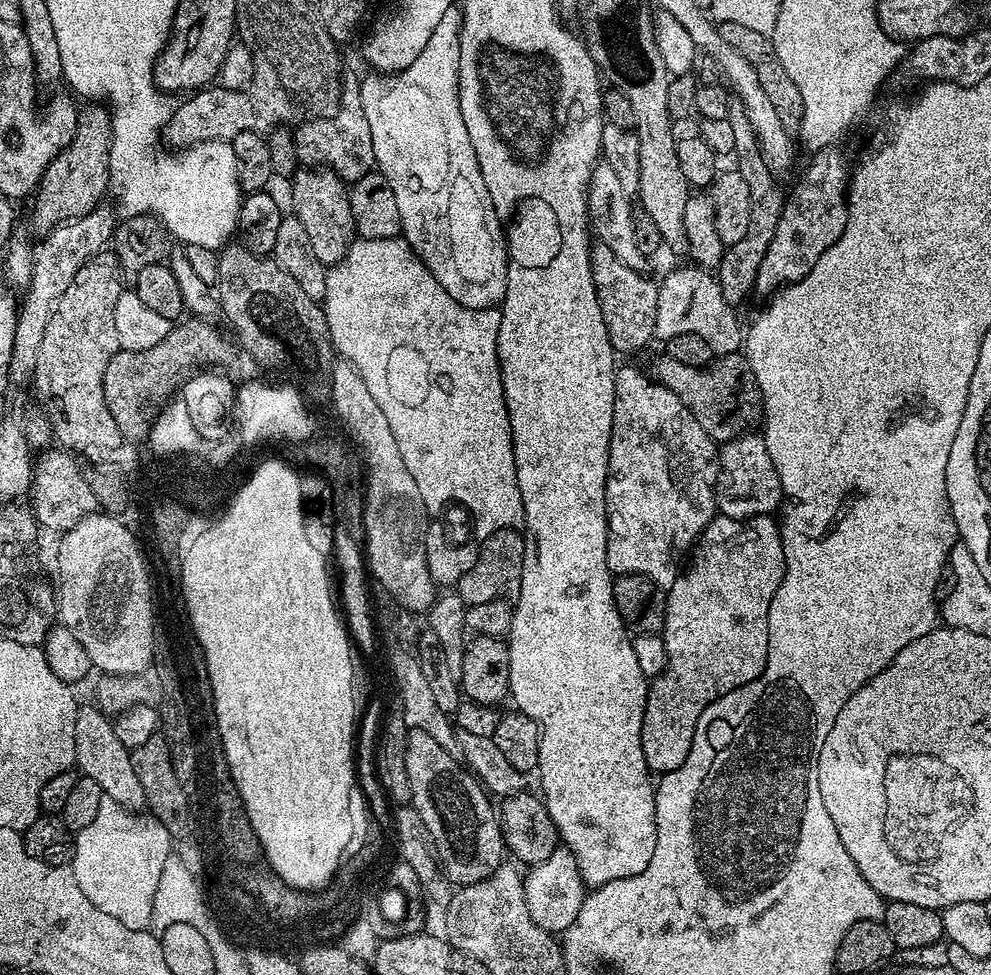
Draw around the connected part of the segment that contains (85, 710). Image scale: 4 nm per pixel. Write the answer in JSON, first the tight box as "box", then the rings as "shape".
{"box":[74,703,141,806],"shape":[[[81,703],[76,709],[74,746],[76,747],[75,767],[85,776],[94,778],[102,786],[105,797],[115,804],[129,806],[141,800],[140,786],[133,776],[132,754],[129,748],[118,742],[116,725],[105,716],[95,703]]]}

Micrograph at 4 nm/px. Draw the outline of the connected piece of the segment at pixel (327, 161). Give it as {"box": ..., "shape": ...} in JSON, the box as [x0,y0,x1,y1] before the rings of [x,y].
{"box":[295,71,376,182],"shape":[[[345,71],[340,82],[340,108],[331,118],[305,120],[295,129],[296,153],[306,168],[326,168],[345,182],[355,182],[376,168],[374,142],[370,138],[370,122],[362,110],[359,75]]]}

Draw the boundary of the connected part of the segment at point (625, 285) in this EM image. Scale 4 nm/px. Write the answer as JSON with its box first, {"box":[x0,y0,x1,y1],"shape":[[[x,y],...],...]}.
{"box":[592,243,660,353],"shape":[[[597,243],[592,248],[592,273],[594,274],[594,286],[598,294],[598,302],[604,311],[604,321],[610,334],[610,342],[617,353],[640,352],[648,343],[653,343],[656,335],[656,319],[658,318],[658,294],[660,293],[659,283],[642,272],[636,272],[626,262],[618,262],[614,254],[602,243]]]}

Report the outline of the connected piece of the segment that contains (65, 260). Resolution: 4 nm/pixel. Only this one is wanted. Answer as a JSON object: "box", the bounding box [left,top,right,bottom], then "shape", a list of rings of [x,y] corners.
{"box":[6,206,118,384],"shape":[[[99,206],[92,212],[78,217],[75,220],[65,220],[57,225],[42,243],[35,249],[36,261],[34,274],[30,286],[26,289],[24,302],[19,305],[17,329],[14,331],[13,353],[6,369],[9,376],[16,384],[28,384],[34,374],[34,366],[38,366],[38,349],[42,347],[42,337],[46,335],[46,325],[54,314],[57,302],[66,294],[66,286],[74,282],[74,274],[86,266],[92,257],[105,251],[113,239],[113,232],[118,225],[117,218],[112,217],[112,212],[106,206]]]}

